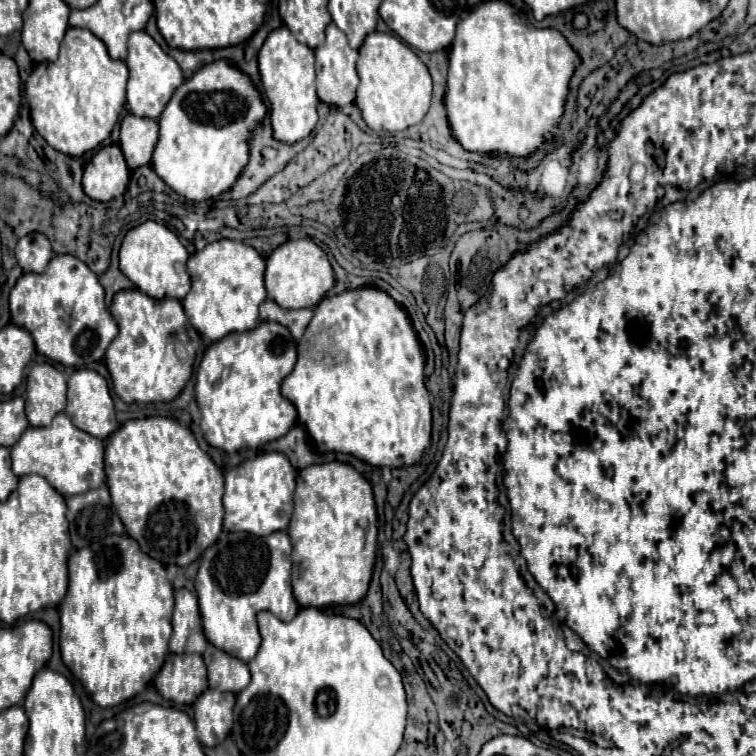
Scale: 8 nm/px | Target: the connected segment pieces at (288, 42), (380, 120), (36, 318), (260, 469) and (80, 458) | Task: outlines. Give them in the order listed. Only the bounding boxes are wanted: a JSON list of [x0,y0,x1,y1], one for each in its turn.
[[259,26,319,142],[355,32,433,132],[9,254,119,366],[223,452,297,536],[11,412,105,496]]

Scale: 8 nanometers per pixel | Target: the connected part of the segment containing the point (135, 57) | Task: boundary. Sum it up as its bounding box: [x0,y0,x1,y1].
[125,32,183,120]

